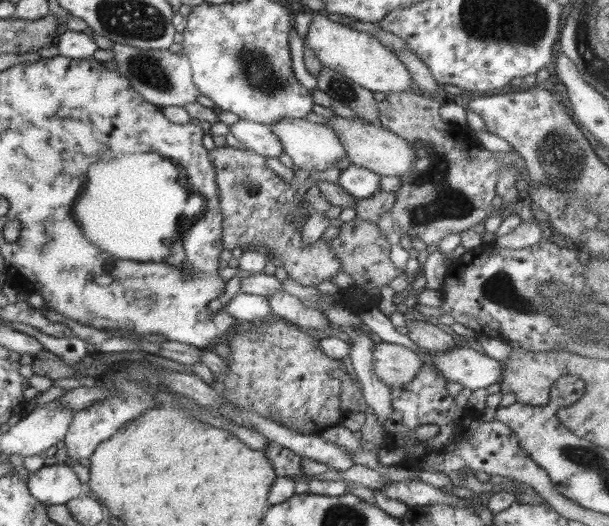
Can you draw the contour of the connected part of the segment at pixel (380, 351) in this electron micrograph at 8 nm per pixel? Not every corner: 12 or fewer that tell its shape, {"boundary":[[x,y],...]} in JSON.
{"boundary":[[374,344],[375,374],[390,388],[409,384],[424,363],[410,348]]}

